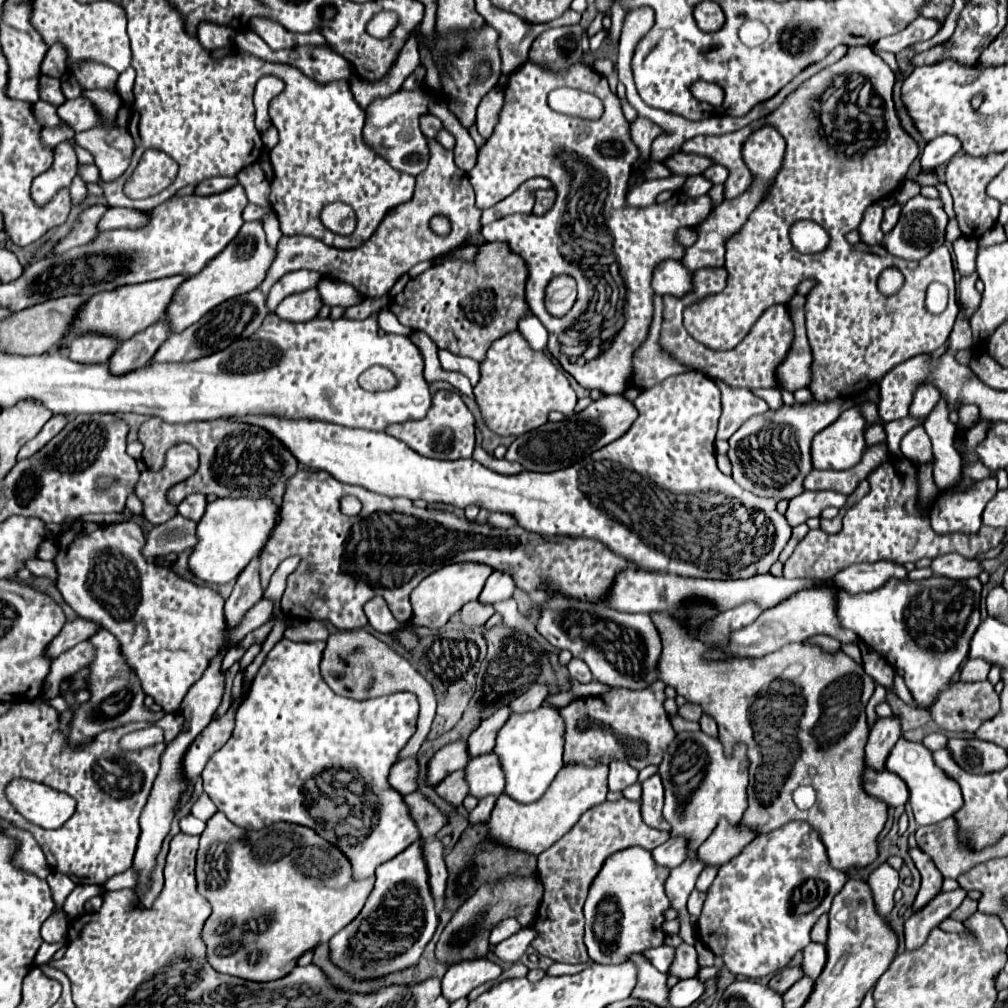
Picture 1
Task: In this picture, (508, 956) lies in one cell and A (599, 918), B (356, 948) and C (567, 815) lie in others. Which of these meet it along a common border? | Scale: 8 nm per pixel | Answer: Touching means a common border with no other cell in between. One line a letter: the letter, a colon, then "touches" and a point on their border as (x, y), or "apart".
A: apart
B: apart
C: apart

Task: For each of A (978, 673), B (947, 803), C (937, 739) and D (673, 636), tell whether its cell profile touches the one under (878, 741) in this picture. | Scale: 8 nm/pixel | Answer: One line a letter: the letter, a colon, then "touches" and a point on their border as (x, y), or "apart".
A: apart
B: touches (890, 752)
C: apart
D: touches (864, 746)

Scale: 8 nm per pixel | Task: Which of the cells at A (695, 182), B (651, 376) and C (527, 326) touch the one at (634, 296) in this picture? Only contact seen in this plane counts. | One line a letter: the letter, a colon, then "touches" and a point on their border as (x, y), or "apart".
A: touches (693, 196)
B: touches (645, 339)
C: touches (544, 327)

